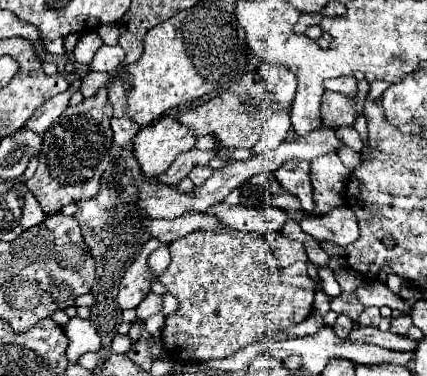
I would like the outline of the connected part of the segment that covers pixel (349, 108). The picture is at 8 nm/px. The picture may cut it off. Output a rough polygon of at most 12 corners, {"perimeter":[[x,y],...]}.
{"perimeter":[[357,82],[357,100],[337,92],[325,92],[321,122],[337,130],[355,120],[363,110],[369,82]]}

